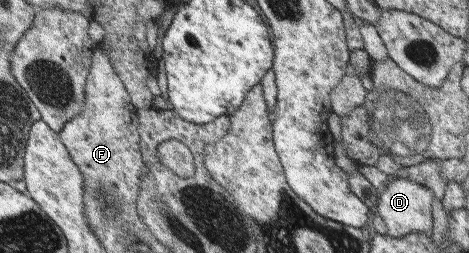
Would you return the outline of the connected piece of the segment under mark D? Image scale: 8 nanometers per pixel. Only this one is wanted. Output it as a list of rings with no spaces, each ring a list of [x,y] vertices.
[[[399,177],[390,178],[381,186],[376,203],[377,215],[385,223],[387,235],[401,237],[419,232],[430,235],[432,231],[430,208],[434,198],[434,193],[431,190],[424,188],[416,181]]]

